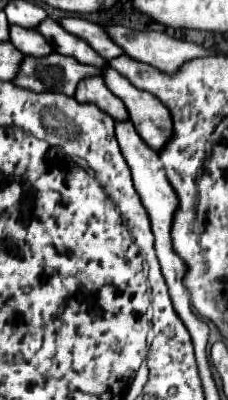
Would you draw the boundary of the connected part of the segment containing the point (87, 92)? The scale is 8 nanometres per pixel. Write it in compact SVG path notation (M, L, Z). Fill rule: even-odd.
M86 78L86 82L80 82L74 98L80 104L86 104L86 102L96 104L100 110L110 114L116 122L128 120L128 110L124 106L124 102L106 88L102 78Z

